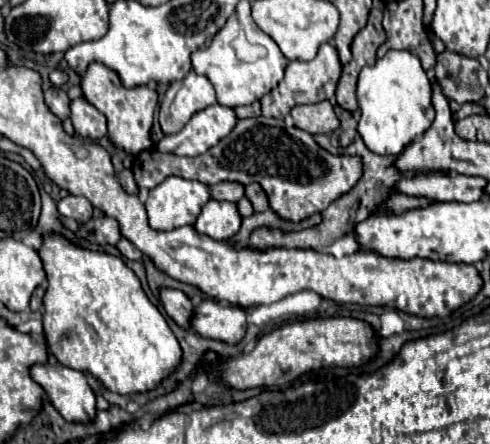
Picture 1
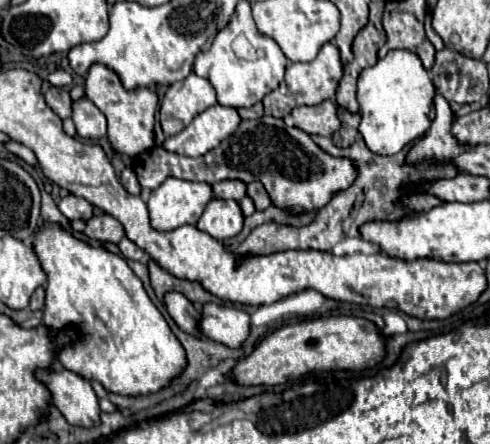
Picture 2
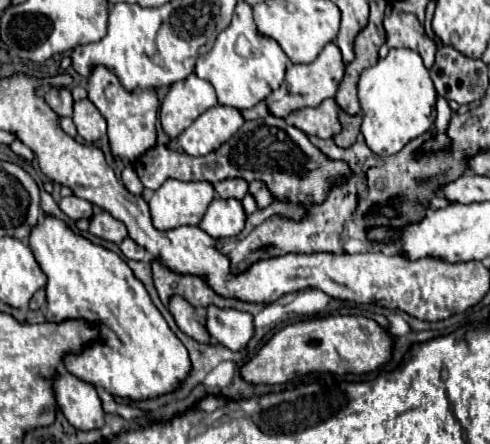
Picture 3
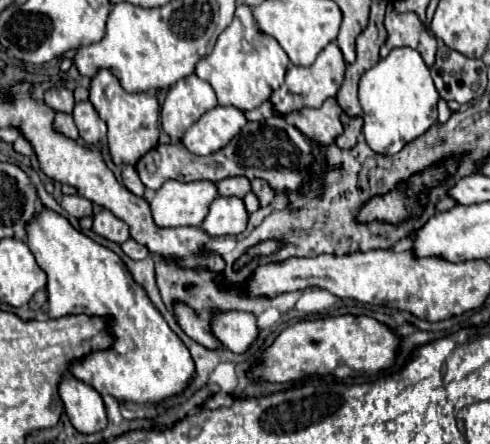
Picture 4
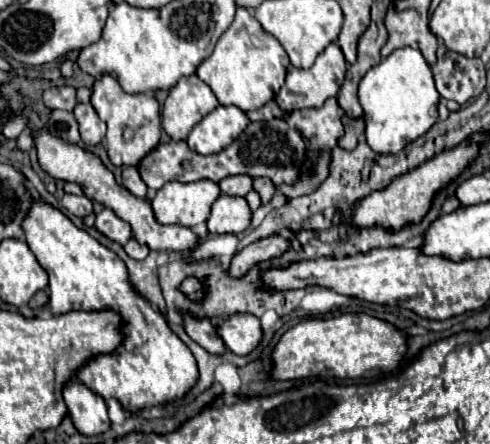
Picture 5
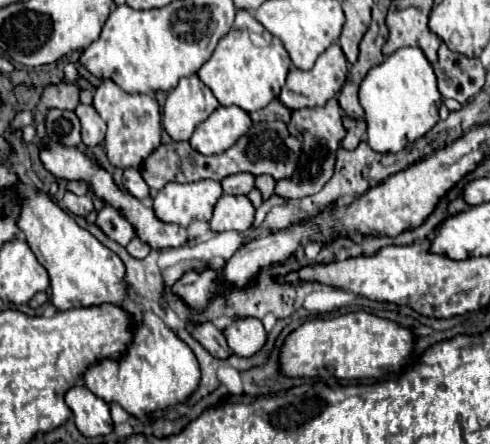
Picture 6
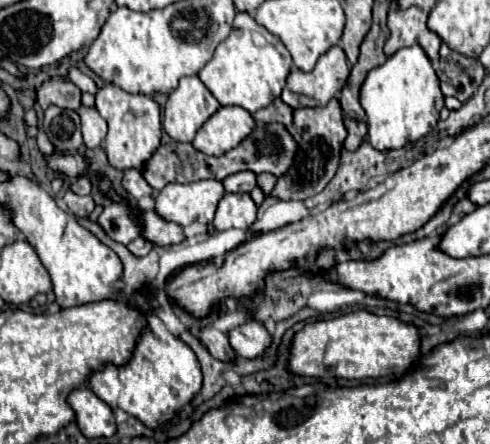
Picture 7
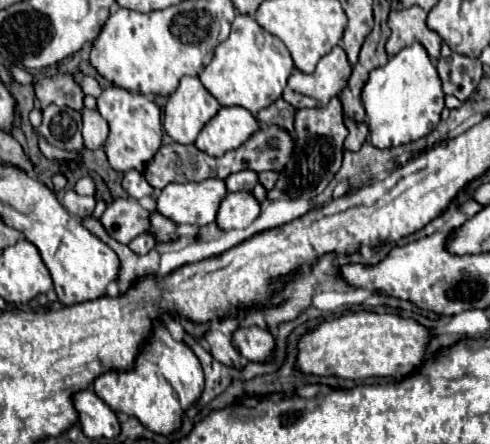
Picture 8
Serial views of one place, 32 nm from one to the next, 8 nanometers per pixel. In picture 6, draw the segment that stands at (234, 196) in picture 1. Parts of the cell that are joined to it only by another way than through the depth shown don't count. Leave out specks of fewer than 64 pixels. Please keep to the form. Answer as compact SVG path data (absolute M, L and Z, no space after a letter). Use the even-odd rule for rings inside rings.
M248 172L228 176L222 180L222 188L226 194L248 194L254 188L254 176Z

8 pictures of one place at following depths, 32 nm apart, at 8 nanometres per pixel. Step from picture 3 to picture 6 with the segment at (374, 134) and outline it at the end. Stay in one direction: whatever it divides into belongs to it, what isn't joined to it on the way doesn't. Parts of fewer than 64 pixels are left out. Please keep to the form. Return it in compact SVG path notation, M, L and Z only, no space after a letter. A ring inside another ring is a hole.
M416 46L414 48L400 48L392 56L388 56L382 64L374 66L366 74L364 82L360 84L360 104L366 112L368 144L372 146L372 150L382 152L382 154L400 152L406 144L418 140L428 130L432 130L434 124L438 122L438 106L436 106L438 100L442 100L442 96L436 88L436 74L420 48L416 48Z

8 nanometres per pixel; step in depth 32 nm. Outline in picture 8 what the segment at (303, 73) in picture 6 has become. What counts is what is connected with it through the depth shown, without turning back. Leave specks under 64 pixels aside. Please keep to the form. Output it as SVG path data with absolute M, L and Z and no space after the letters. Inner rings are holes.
M334 46L332 52L322 56L314 74L304 74L294 70L288 78L288 88L296 94L282 94L286 102L294 108L324 108L330 98L338 96L352 74L348 56L340 46Z

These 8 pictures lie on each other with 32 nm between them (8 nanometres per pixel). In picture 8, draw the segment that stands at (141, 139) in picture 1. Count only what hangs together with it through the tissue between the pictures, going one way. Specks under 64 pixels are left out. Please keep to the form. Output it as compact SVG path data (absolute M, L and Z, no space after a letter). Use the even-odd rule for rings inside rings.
M110 86L100 94L98 110L110 124L110 134L104 144L110 166L116 172L126 172L126 170L144 172L148 160L152 160L152 156L162 144L160 108L152 100L148 100L144 94L132 94L124 88Z

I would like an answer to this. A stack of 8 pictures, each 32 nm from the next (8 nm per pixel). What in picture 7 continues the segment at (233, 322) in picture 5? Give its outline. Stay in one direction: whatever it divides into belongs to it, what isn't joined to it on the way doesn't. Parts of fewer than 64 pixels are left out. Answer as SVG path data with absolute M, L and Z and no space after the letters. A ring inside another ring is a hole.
M254 320L230 330L228 338L230 338L230 346L236 350L236 354L242 358L250 358L250 360L264 356L266 348L272 342L272 336L268 334L268 330Z

